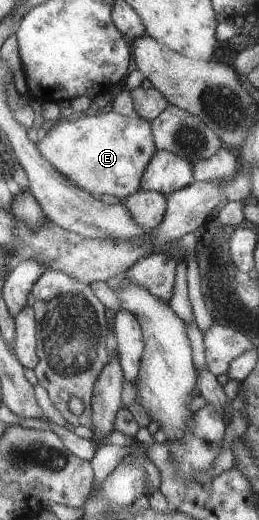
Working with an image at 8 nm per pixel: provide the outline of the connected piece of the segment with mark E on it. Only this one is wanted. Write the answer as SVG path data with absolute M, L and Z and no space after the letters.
M101 110L92 117L85 116L77 118L77 120L39 120L39 122L39 126L43 128L45 134L36 144L36 149L42 158L52 164L54 169L73 185L97 198L103 194L127 198L139 191L143 172L155 151L158 150L150 122L135 114L125 116L111 110Z

